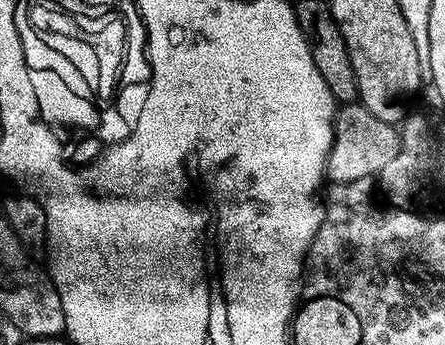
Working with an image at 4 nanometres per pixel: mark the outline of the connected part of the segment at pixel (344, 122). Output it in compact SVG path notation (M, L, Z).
M347 103L335 114L335 130L331 154L328 157L329 171L339 181L367 181L379 177L394 166L399 154L398 128L373 115L361 103Z

